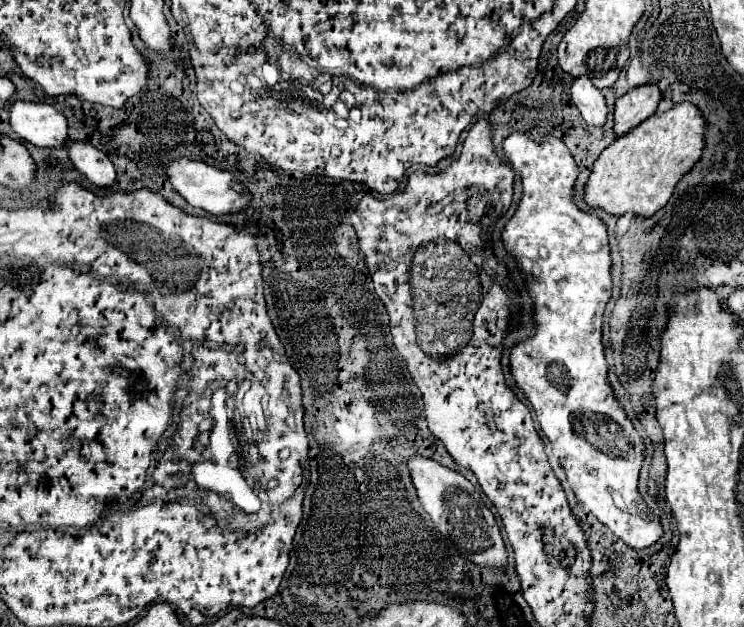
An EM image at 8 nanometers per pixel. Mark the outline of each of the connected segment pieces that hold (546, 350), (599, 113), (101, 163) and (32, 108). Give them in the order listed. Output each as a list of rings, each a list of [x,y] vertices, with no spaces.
[[[515,131],[503,141],[503,155],[523,177],[523,195],[515,215],[501,231],[501,241],[505,251],[517,261],[517,267],[525,273],[527,293],[533,301],[533,335],[511,347],[511,375],[533,405],[537,421],[545,437],[551,441],[547,456],[552,455],[557,460],[559,465],[552,468],[556,477],[560,482],[565,479],[575,494],[581,511],[580,522],[584,516],[595,515],[629,547],[645,549],[661,537],[661,525],[637,491],[639,469],[643,463],[643,439],[617,405],[607,381],[601,317],[605,303],[611,297],[611,257],[605,225],[599,217],[579,211],[571,201],[571,187],[579,169],[561,139],[539,131]]]
[[[579,75],[571,83],[571,101],[579,109],[581,117],[589,125],[603,125],[607,117],[607,107],[603,93],[591,83],[587,75]]]
[[[73,143],[69,147],[69,157],[73,165],[97,187],[113,187],[117,173],[109,157],[89,143]]]
[[[13,101],[11,127],[21,139],[37,147],[61,149],[69,141],[67,117],[55,111],[51,105]]]

